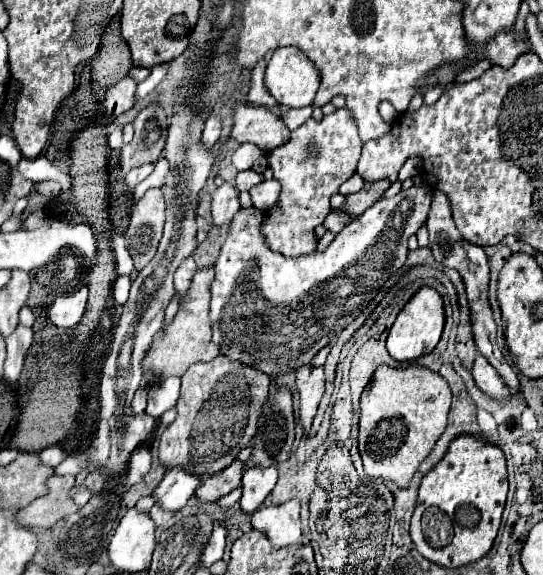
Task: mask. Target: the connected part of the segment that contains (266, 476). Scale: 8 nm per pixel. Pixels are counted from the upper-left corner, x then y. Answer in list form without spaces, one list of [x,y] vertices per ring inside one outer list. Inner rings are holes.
[[[254,467],[248,469],[242,477],[244,483],[244,495],[240,499],[240,507],[246,513],[254,513],[262,501],[268,497],[268,493],[274,489],[278,479],[276,467]]]

